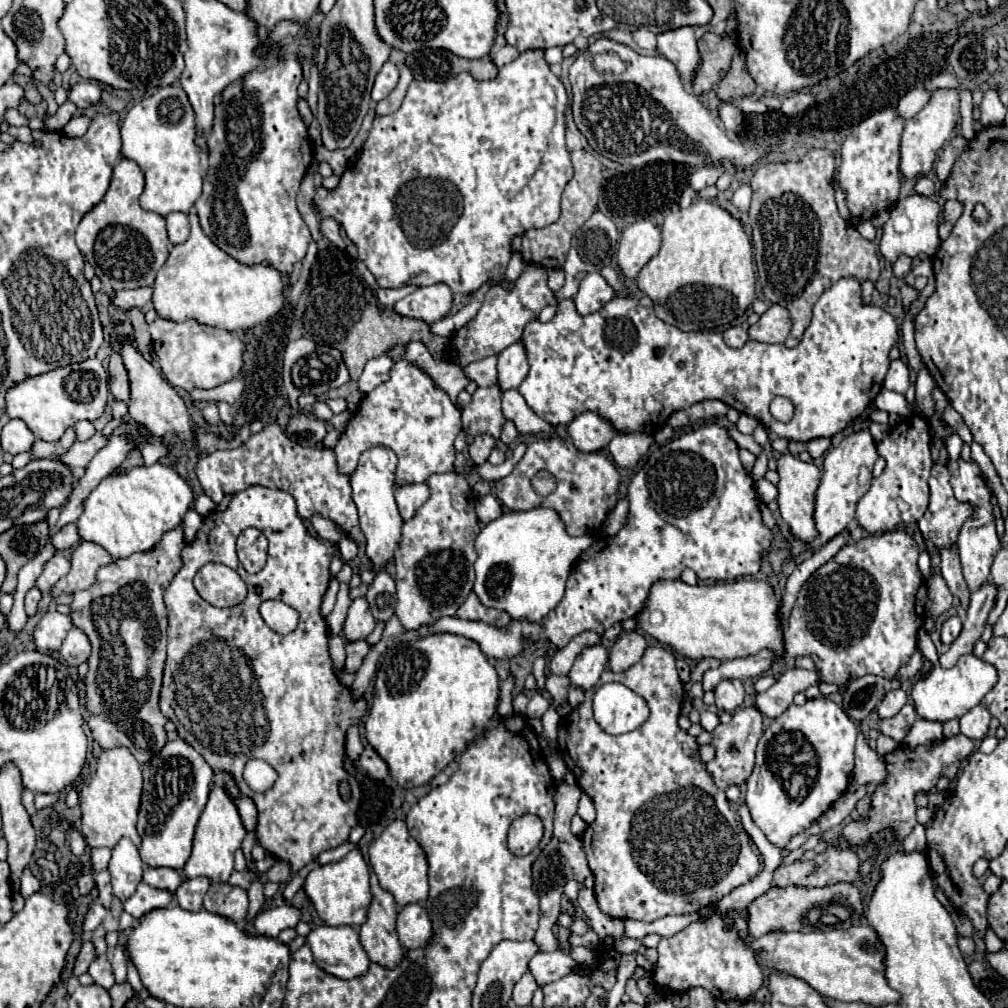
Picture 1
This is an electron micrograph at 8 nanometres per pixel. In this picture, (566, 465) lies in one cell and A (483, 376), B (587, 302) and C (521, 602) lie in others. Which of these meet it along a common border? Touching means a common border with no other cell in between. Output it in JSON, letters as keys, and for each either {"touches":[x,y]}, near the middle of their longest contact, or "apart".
{"A":"apart","B":"apart","C":{"touches":[559,517]}}

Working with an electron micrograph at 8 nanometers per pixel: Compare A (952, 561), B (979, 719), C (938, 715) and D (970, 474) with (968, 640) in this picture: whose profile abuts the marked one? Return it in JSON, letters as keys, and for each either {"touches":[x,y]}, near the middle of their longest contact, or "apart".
{"A":{"touches":[968,601]},"B":"apart","C":{"touches":[955,662]},"D":{"touches":[980,585]}}

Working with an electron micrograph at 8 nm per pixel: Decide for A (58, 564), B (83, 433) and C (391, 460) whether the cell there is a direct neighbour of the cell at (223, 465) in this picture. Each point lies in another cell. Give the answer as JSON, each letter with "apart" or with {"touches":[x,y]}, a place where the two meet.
{"A":"apart","B":"apart","C":{"touches":[356,510]}}

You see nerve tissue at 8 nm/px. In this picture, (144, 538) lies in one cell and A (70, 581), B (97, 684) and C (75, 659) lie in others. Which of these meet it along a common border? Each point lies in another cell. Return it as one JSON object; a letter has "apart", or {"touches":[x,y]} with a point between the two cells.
{"A":{"touches":[100,546]},"B":{"touches":[154,547]},"C":"apart"}

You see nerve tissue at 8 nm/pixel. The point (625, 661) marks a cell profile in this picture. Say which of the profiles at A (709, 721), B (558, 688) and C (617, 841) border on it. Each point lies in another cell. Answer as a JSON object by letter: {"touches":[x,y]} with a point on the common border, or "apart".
{"A":"apart","B":"apart","C":{"touches":[628,667]}}

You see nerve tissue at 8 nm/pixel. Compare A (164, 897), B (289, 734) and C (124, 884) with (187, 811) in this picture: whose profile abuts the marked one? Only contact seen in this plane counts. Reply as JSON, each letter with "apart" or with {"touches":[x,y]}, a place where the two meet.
{"A":"apart","B":{"touches":[207,762]},"C":{"touches":[140,857]}}

